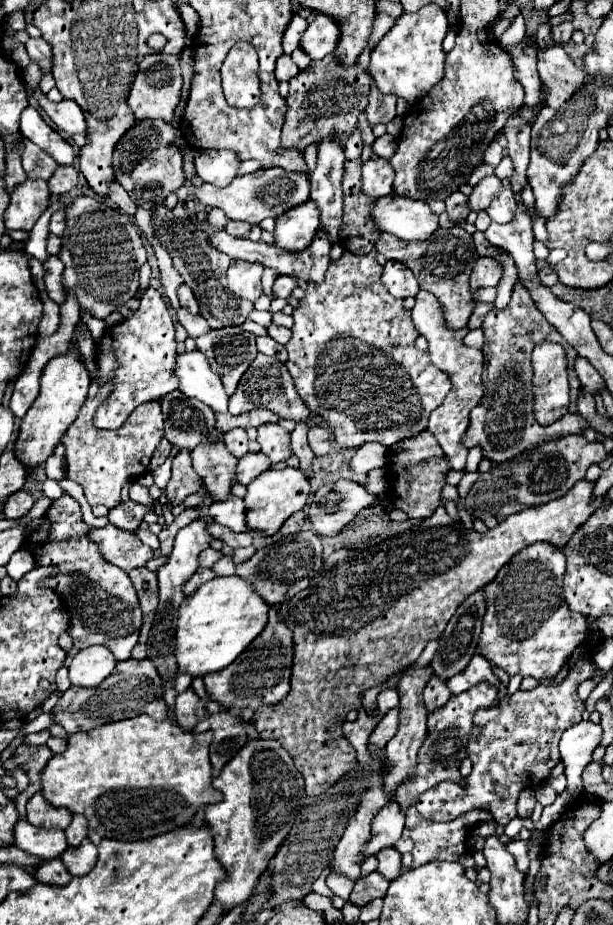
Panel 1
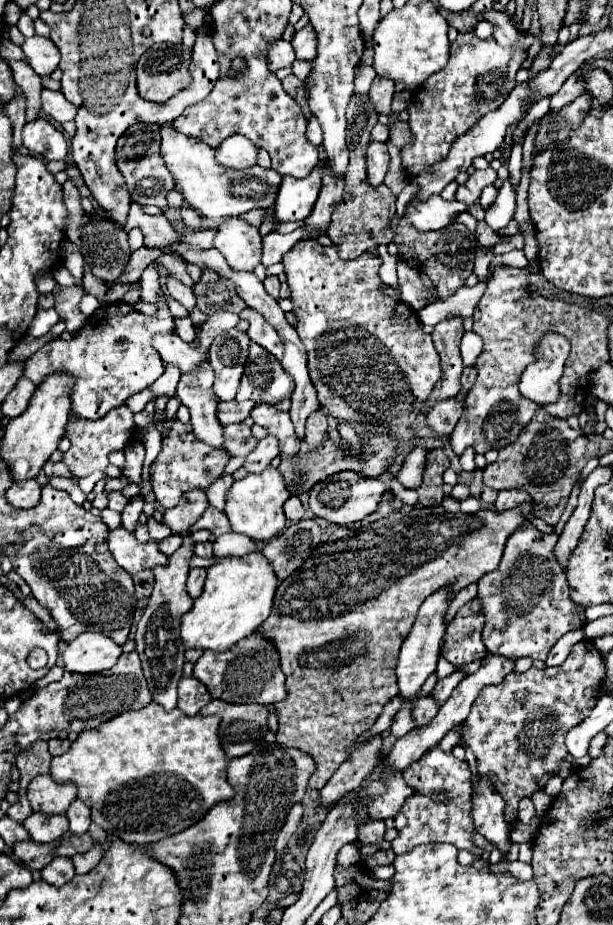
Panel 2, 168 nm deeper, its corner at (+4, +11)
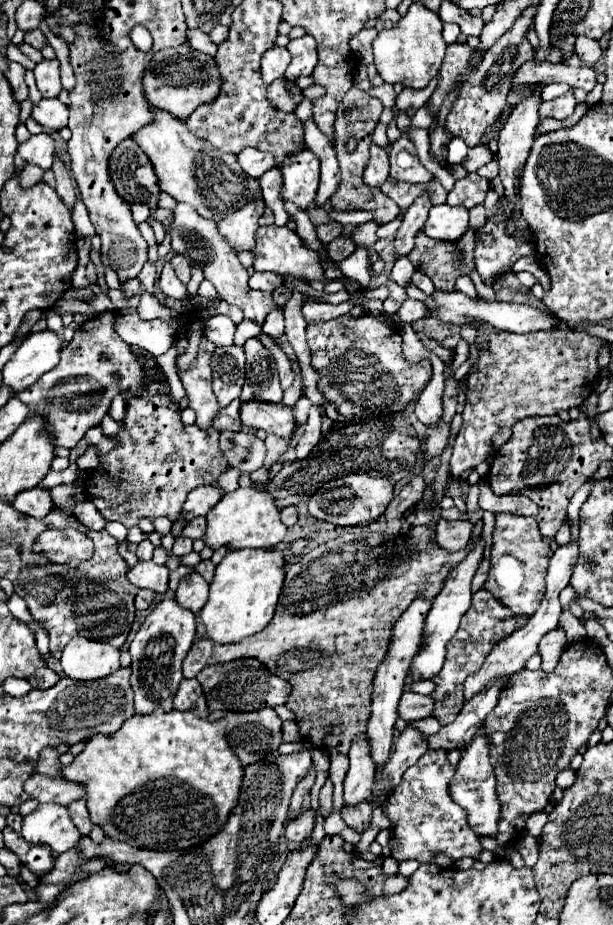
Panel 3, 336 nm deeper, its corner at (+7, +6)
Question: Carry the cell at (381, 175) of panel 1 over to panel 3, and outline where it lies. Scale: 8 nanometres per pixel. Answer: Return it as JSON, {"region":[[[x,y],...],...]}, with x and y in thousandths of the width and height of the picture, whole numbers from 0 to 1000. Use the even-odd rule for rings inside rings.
{"region":[[[608,156],[605,158],[605,171],[602,171],[602,177],[595,182],[595,188],[592,188],[592,197],[605,203],[622,203],[635,192],[635,171],[631,171],[631,164]]]}

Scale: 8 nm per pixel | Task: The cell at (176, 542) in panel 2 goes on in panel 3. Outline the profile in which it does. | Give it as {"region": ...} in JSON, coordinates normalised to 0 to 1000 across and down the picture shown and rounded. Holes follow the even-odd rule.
{"region":[[[292,579],[292,582],[285,582],[285,588],[282,588],[282,592],[279,592],[279,599],[299,601],[299,599],[308,599],[312,595],[315,595],[315,584]]]}

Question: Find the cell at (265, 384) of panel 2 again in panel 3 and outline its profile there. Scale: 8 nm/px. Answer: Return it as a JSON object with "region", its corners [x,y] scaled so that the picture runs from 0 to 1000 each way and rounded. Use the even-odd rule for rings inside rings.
{"region":[[[406,365],[396,376],[403,383],[403,411],[390,428],[393,435],[423,432],[455,437],[462,430],[462,419],[455,415],[452,396],[442,383],[429,376],[429,372],[423,372],[419,365]]]}

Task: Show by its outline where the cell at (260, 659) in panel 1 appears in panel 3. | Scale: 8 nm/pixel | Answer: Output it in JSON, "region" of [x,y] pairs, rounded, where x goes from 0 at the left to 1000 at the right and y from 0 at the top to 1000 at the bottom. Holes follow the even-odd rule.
{"region":[[[390,711],[367,718],[334,720],[321,729],[325,739],[331,742],[341,770],[347,768],[387,768],[387,770],[409,770],[426,765],[445,765],[465,761],[475,748],[471,737],[442,729],[419,711]]]}

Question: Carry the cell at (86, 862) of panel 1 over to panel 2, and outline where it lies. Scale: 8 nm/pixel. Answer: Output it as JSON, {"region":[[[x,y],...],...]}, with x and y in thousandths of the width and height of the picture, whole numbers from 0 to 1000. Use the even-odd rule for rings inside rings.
{"region":[[[150,916],[140,924],[121,924],[117,931],[121,931],[121,937],[124,937],[124,944],[144,944],[150,942],[170,926],[170,916]]]}

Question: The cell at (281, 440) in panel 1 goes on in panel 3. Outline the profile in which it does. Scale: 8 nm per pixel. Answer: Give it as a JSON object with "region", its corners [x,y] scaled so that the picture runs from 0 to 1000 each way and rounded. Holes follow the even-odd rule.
{"region":[[[396,435],[393,437],[393,456],[409,463],[429,463],[439,469],[458,471],[462,476],[475,476],[481,467],[481,452],[478,443],[462,437],[439,437],[439,435]]]}

